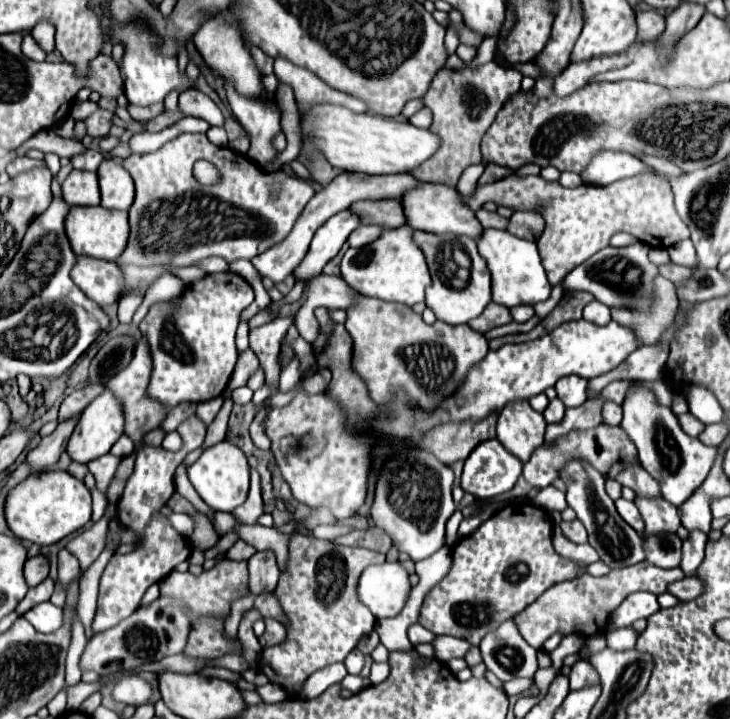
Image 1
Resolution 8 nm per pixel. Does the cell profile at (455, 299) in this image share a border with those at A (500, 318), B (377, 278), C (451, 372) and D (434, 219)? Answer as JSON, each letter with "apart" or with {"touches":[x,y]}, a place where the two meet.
{"A":{"touches":[480,314]},"B":{"touches":[426,263]},"C":{"touches":[451,323]},"D":{"touches":[446,233]}}

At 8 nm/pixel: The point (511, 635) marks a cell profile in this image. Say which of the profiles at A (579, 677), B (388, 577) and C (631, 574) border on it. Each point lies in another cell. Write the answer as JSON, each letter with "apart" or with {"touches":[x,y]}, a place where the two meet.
{"A":"apart","B":"apart","C":{"touches":[523,636]}}

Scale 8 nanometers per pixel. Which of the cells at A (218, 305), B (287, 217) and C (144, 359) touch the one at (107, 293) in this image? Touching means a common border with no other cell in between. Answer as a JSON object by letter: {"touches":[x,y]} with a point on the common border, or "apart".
{"A":"apart","B":{"touches":[123,273]},"C":"apart"}

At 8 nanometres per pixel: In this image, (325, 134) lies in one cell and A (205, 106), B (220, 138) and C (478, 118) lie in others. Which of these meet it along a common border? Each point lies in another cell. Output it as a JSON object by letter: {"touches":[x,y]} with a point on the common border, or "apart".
{"A":"apart","B":"apart","C":{"touches":[434,152]}}

